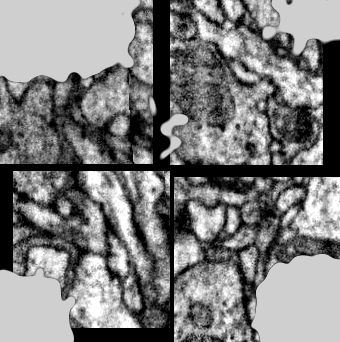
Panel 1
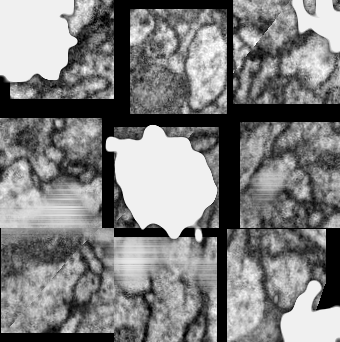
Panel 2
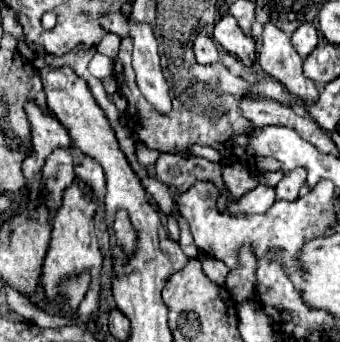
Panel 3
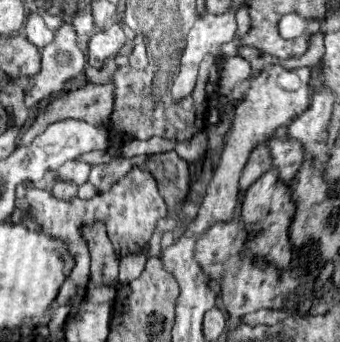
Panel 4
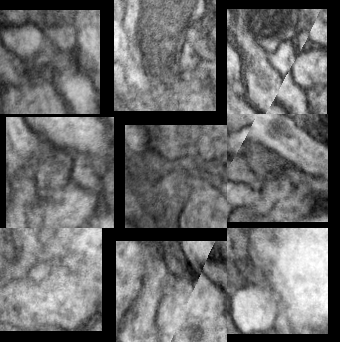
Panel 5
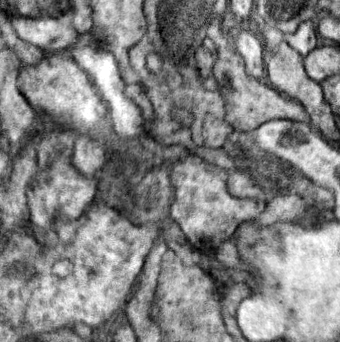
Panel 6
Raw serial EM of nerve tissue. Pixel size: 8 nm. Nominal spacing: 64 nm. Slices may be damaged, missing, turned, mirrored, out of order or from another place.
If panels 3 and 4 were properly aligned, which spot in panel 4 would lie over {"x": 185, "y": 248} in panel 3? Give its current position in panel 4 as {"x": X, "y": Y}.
{"x": 156, "y": 248}

